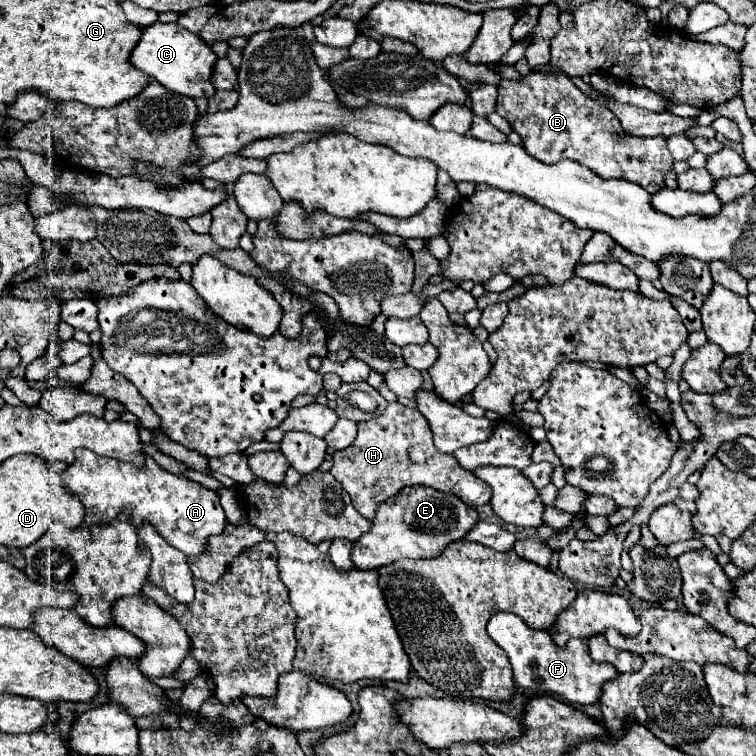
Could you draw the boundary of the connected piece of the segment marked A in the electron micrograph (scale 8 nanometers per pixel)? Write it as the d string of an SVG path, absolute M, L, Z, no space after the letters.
M91 450L77 452L77 460L67 466L61 480L73 496L85 506L85 528L105 526L117 520L117 516L129 508L131 524L139 530L145 522L153 524L157 532L185 556L201 556L209 548L209 538L225 530L225 510L219 504L219 494L193 482L185 476L177 476L161 468L147 456L143 468L131 462L99 456Z

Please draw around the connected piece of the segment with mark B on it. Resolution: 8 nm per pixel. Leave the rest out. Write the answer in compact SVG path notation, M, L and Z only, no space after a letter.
M529 72L521 80L503 80L499 86L497 114L507 118L521 134L525 150L545 164L569 158L599 174L601 178L623 178L637 182L655 194L665 188L665 174L673 170L667 138L639 138L621 128L609 108L587 98L567 74Z

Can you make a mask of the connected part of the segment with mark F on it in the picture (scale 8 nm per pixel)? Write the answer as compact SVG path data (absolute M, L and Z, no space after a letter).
M497 612L491 616L487 634L507 652L513 666L513 678L519 688L527 688L531 692L547 692L559 696L567 704L597 704L603 694L603 686L615 680L619 674L613 664L597 664L589 656L589 648L583 640L571 640L565 648L557 648L547 630L535 630L515 614Z

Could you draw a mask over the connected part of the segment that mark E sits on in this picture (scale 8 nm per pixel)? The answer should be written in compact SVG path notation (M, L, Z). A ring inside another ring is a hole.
M407 488L409 494L397 500L391 498L377 510L373 518L373 528L353 542L351 560L359 570L377 570L385 564L411 558L411 560L429 560L439 556L451 542L463 540L467 532L479 522L475 508L467 506L459 496L445 494L435 488Z

